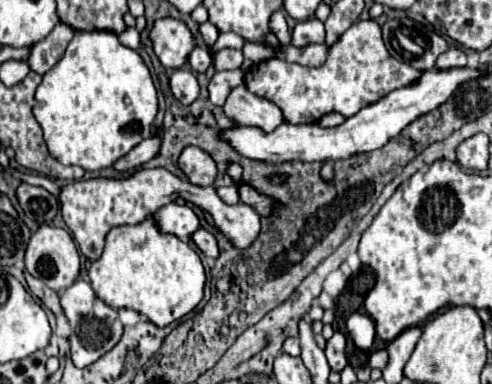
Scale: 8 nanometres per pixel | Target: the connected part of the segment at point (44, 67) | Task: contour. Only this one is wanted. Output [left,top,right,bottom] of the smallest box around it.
[27,22,75,76]

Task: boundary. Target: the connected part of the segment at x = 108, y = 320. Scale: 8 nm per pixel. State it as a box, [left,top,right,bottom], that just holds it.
[59,280,123,368]

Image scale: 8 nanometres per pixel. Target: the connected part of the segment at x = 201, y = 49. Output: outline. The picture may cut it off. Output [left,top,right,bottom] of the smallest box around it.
[189,46,213,72]

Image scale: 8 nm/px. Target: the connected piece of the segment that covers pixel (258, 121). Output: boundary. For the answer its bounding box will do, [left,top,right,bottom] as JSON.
[223,84,283,130]

